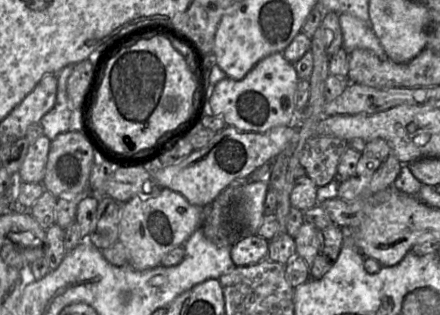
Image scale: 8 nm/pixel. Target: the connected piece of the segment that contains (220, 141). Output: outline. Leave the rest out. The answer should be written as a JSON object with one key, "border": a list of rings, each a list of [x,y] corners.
{"border":[[[226,126],[203,148],[193,150],[179,162],[151,174],[159,187],[181,194],[190,204],[205,207],[236,179],[247,179],[255,170],[272,161],[296,132],[296,126],[278,126],[264,133],[247,132]]]}

